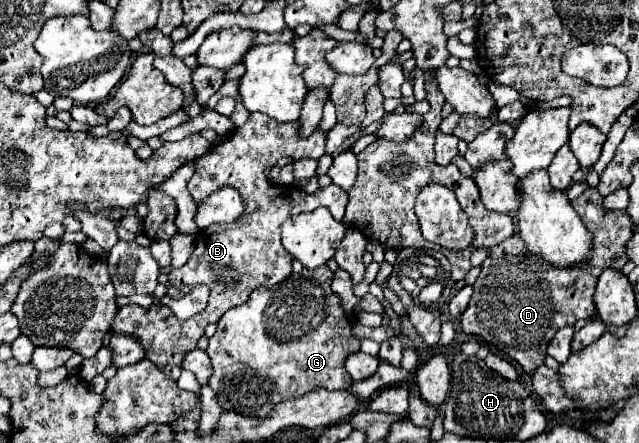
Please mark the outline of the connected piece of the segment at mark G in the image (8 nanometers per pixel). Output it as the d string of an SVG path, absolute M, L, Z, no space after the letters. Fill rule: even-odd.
M327 264L319 266L317 270L303 270L299 276L291 274L287 280L279 282L275 288L257 288L251 298L247 300L247 304L241 304L241 306L235 306L231 310L227 310L219 322L217 322L217 332L209 338L209 348L205 350L211 358L211 364L213 364L213 376L209 378L209 386L215 390L217 398L219 398L219 404L223 410L233 410L237 414L243 414L243 416L255 416L255 418L265 418L275 404L287 400L287 398L299 398L307 392L313 392L317 388L327 388L327 390L347 390L353 380L351 376L347 376L347 370L345 370L345 360L359 350L359 340L353 336L353 330L351 330L351 322L349 318L345 316L343 308L341 308L341 300L339 296L331 290L331 278L333 278L333 272L329 270Z

